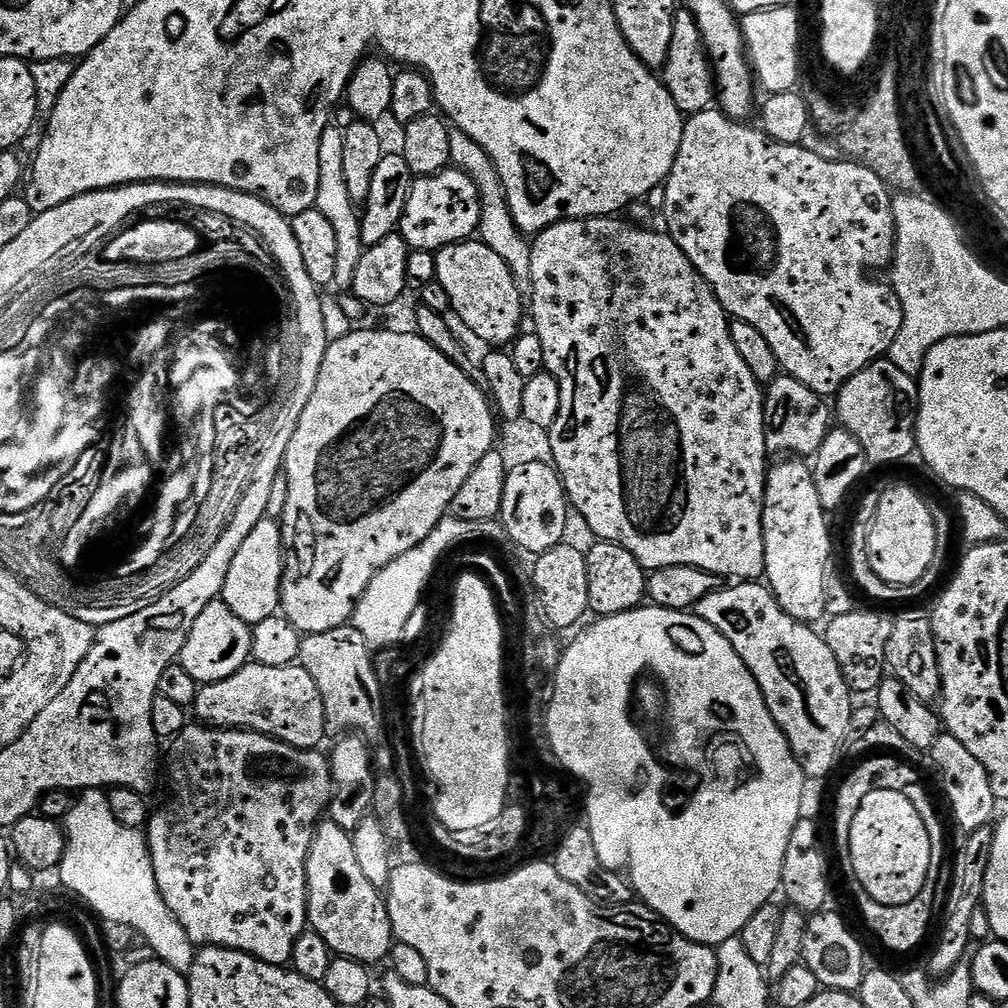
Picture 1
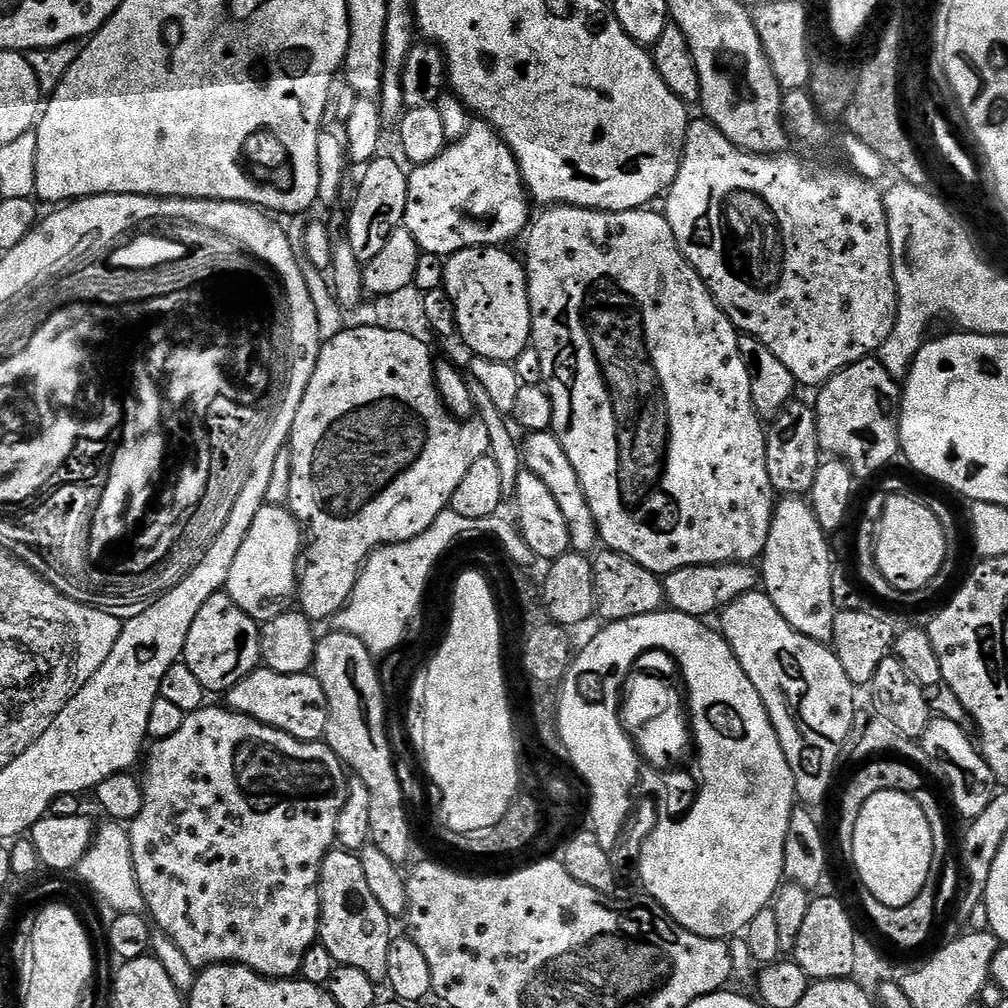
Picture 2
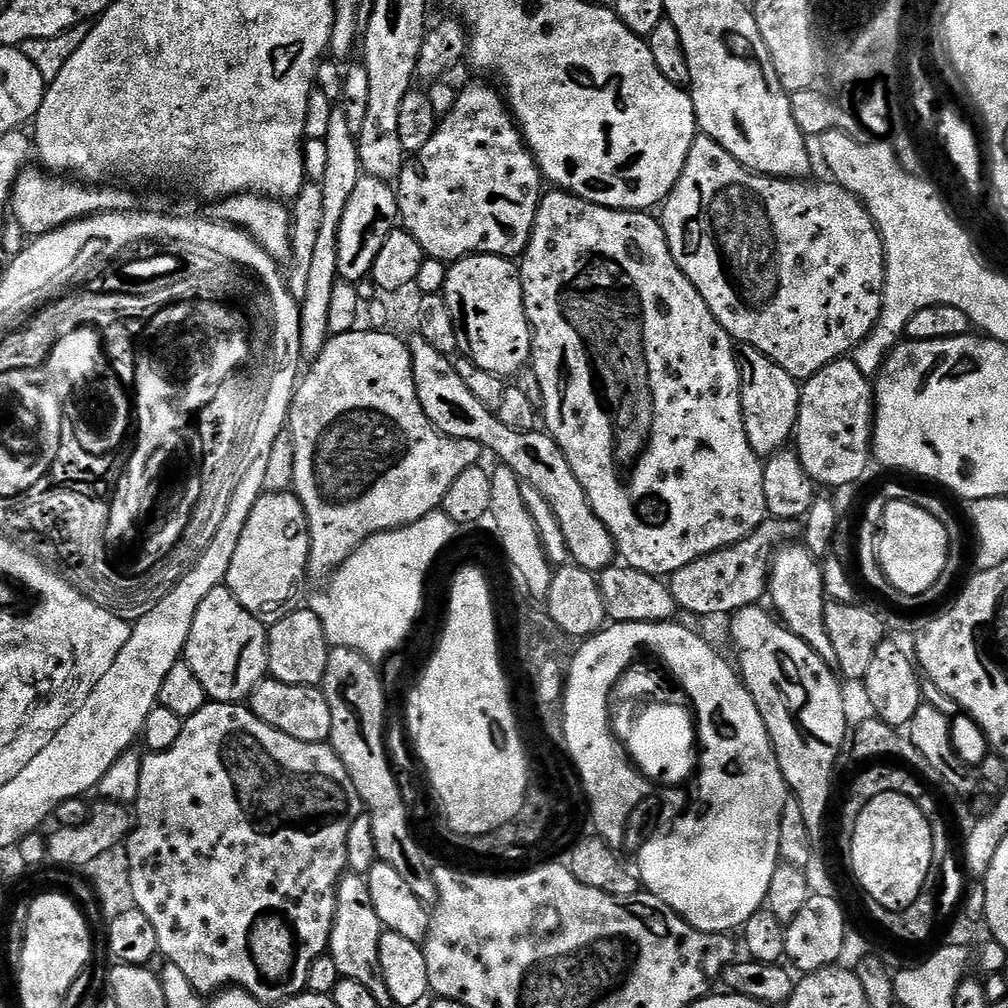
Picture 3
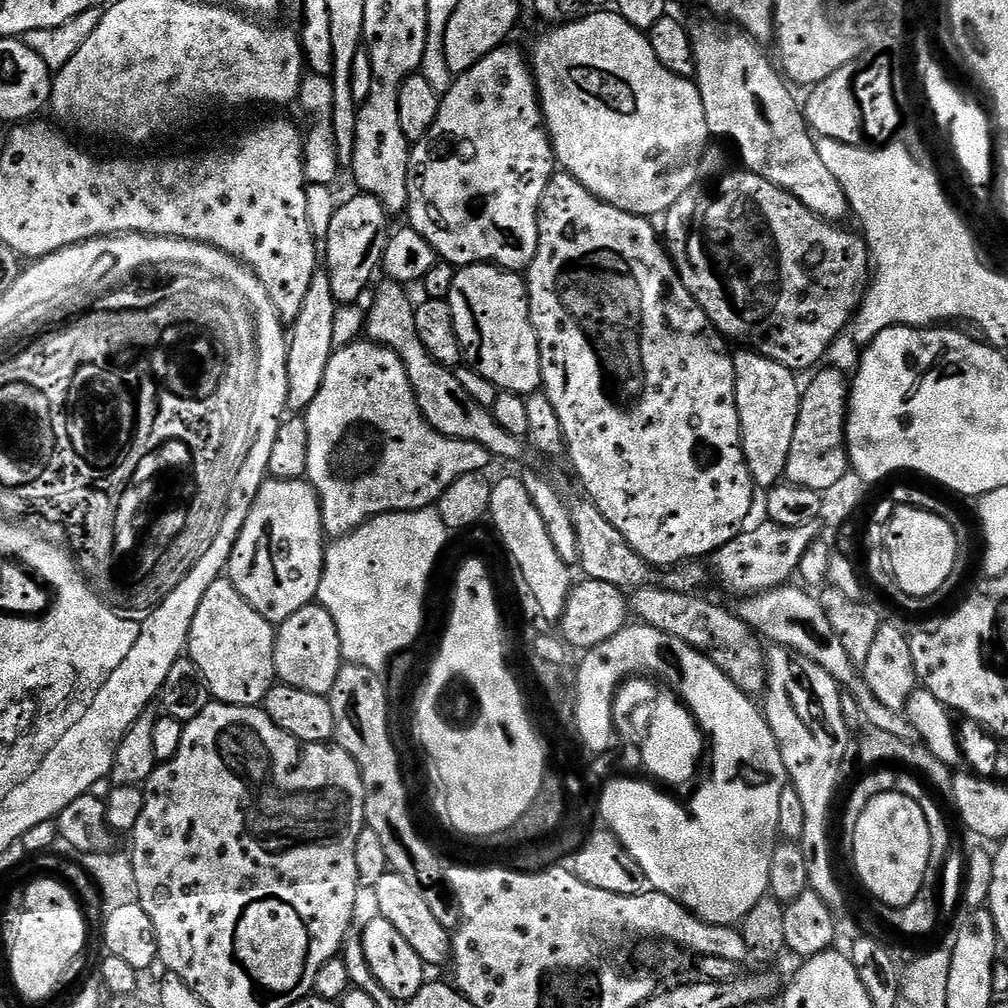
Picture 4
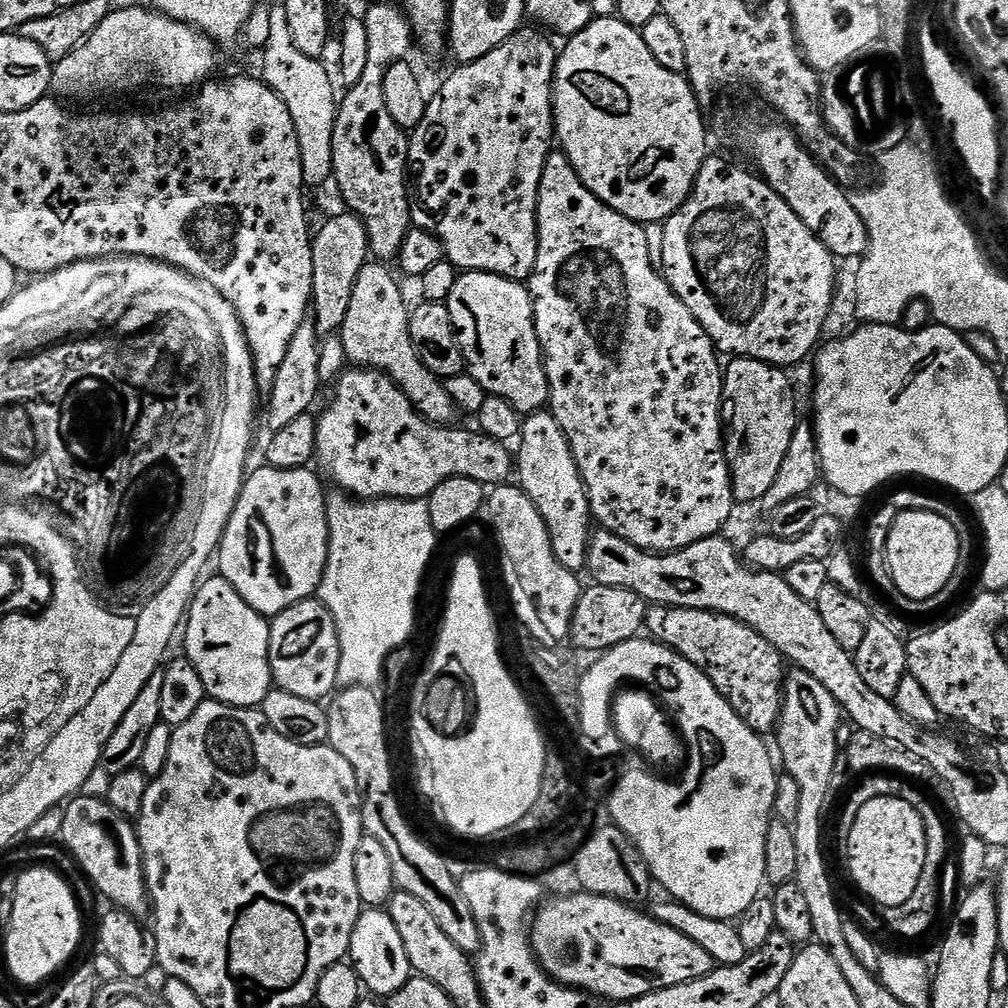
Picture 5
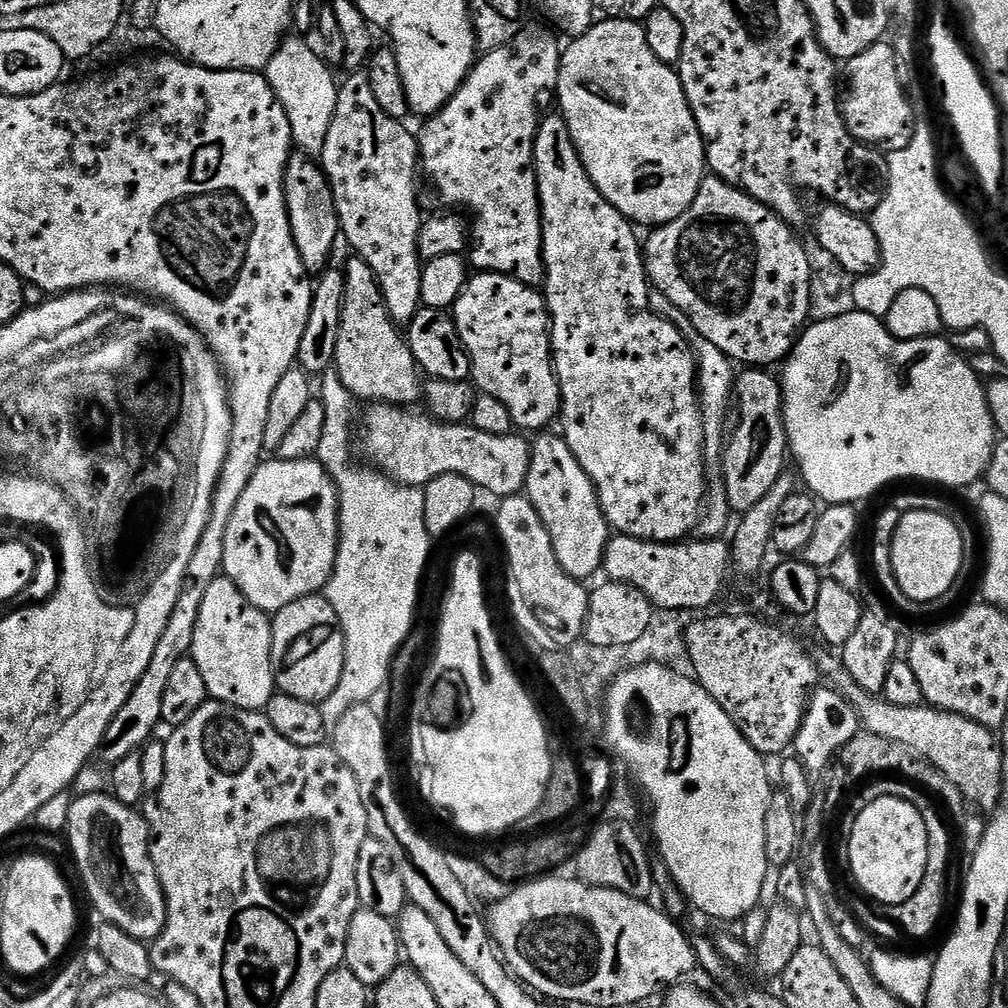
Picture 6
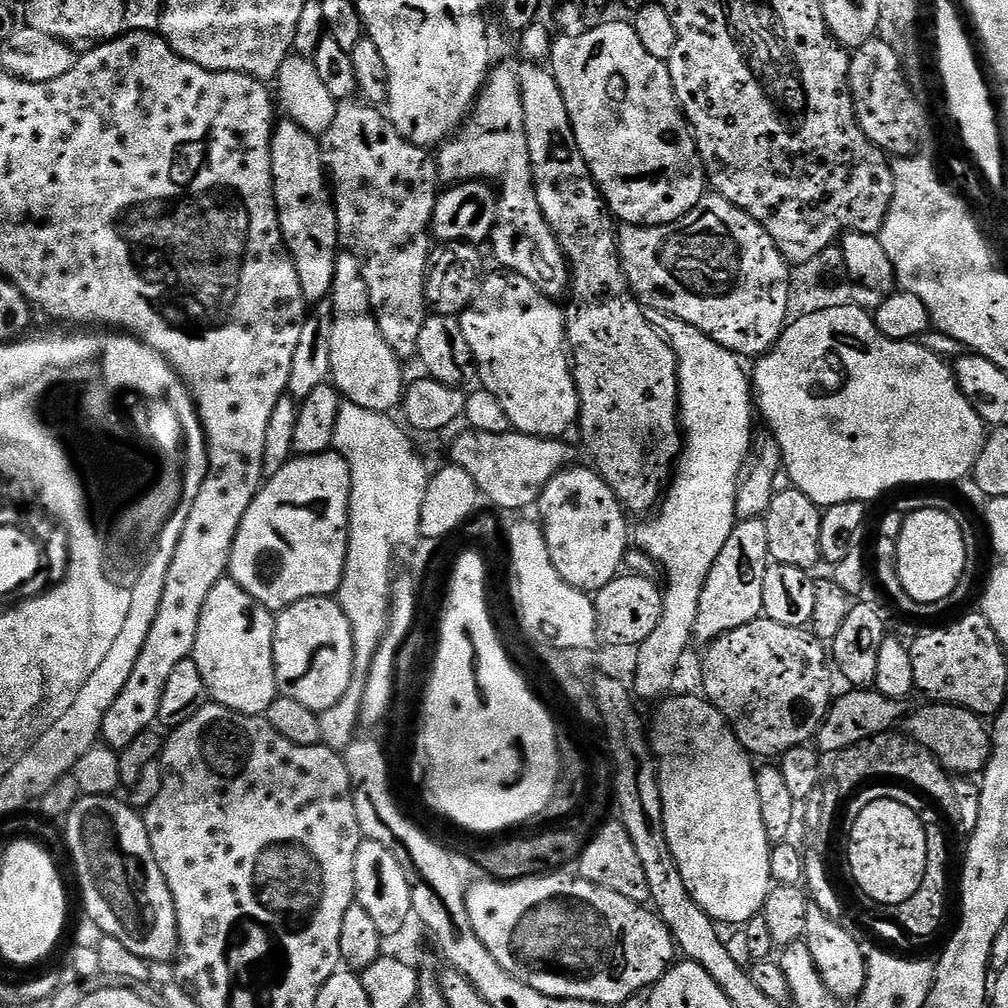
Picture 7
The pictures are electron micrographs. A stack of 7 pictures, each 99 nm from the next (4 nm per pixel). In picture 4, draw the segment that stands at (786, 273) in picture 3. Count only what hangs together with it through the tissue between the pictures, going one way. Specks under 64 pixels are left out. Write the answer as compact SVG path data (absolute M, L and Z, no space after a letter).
M705 151L704 155L700 157L698 165L699 179L708 181L705 184L692 183L682 194L682 198L678 198L678 202L674 202L674 206L670 206L663 217L665 220L664 228L662 224L662 236L666 241L668 254L671 256L673 264L676 265L686 290L690 290L690 294L694 294L698 306L702 306L702 310L706 310L710 322L719 330L721 336L729 341L741 340L744 343L741 345L747 346L753 352L760 352L766 358L770 358L782 366L791 368L797 374L803 374L807 368L815 369L821 363L819 360L827 354L828 347L839 338L840 331L843 328L845 331L851 325L852 317L856 315L856 309L859 308L864 300L865 292L868 291L870 283L868 244L864 241L863 235L856 233L855 236L854 233L847 232L844 226L829 224L827 220L818 218L813 212L806 210L806 206L802 206L802 202L798 202L798 198L794 198L790 194L786 194L786 190L766 182L766 178L749 172L743 166L728 168L727 158L729 159L729 157L723 151L720 151L721 153L712 151Z

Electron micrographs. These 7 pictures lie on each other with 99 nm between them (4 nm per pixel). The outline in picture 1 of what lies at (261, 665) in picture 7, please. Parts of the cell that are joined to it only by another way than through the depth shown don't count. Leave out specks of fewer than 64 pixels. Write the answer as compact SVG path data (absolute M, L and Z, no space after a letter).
M217 598L210 602L210 606L206 606L206 610L202 610L202 614L198 614L198 618L194 618L194 626L190 626L188 637L178 657L178 663L184 667L186 674L190 674L190 678L196 680L197 685L203 686L222 682L222 678L230 678L230 674L238 674L238 670L242 670L244 665L249 663L251 655L252 630L250 625L242 622L242 618L238 618L238 614L234 614L234 610L230 610L230 606L226 606L223 599Z

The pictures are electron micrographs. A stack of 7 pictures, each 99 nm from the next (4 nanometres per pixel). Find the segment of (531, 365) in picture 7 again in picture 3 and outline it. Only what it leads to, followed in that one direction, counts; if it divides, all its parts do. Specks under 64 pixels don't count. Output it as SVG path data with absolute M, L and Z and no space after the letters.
M473 254L455 261L448 269L442 295L450 306L450 318L454 318L458 349L474 362L474 366L482 366L482 370L490 370L490 374L501 378L515 377L529 367L532 358L532 327L528 324L528 315L524 309L520 269L509 257Z

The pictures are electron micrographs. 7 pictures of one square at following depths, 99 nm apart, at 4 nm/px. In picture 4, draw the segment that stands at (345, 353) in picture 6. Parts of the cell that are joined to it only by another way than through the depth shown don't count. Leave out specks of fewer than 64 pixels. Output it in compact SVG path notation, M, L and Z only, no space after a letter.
M384 278L381 281L380 285L379 283L375 285L376 293L374 293L375 288L371 293L372 305L366 308L366 319L362 328L372 343L389 348L398 356L402 366L406 368L408 385L414 390L414 398L428 425L444 436L482 446L488 451L489 457L501 456L504 460L518 459L523 454L524 448L526 449L525 441L514 434L506 434L506 430L498 426L491 411L478 406L478 402L474 402L474 398L470 398L470 394L462 390L455 371L434 362L434 358L426 354L422 341L418 338L418 329L414 326L416 310L414 300L408 297L409 289L392 279Z

